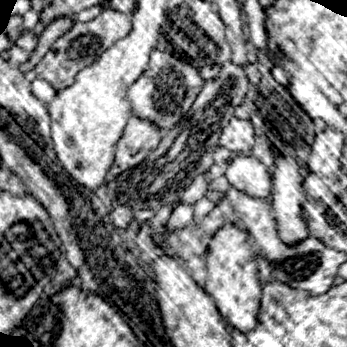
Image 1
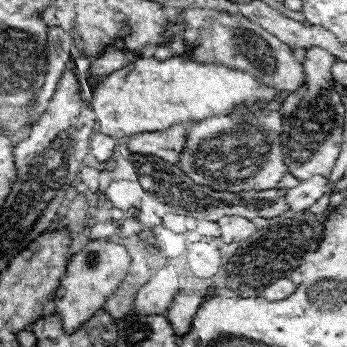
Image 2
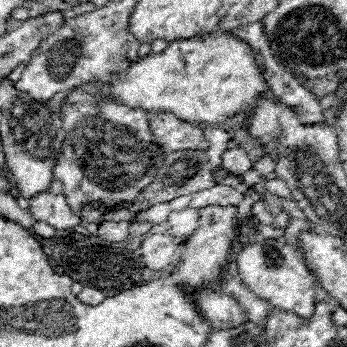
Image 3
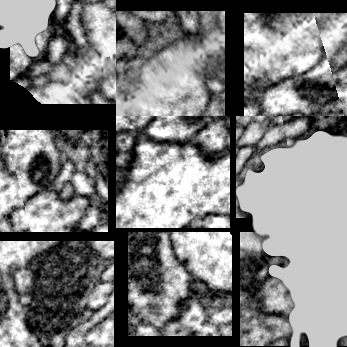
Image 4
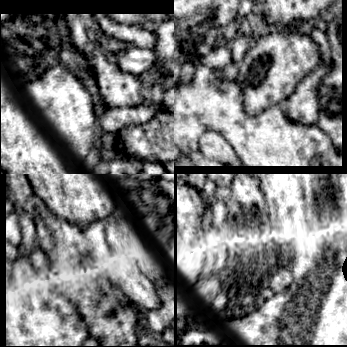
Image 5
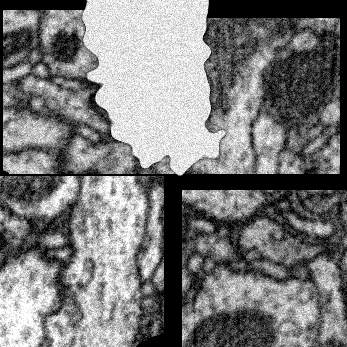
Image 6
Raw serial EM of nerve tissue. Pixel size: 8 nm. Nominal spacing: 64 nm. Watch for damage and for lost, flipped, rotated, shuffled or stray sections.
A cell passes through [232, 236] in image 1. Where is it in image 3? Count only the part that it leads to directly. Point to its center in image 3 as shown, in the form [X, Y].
[278, 273]

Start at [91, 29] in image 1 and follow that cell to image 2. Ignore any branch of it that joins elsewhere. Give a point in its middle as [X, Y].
[214, 36]

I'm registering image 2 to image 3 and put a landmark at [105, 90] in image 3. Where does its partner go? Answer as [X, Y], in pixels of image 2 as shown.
[226, 96]

